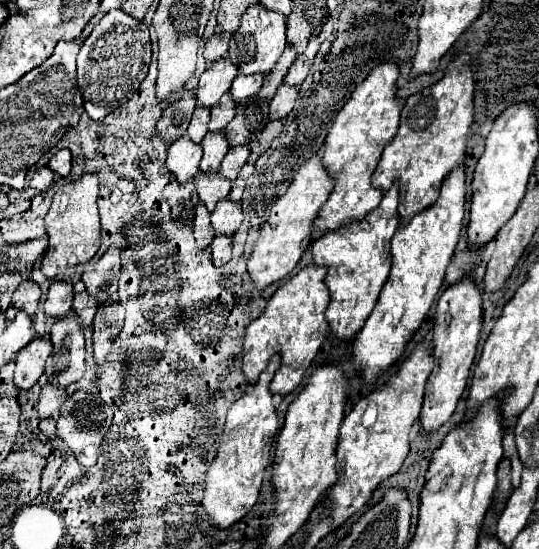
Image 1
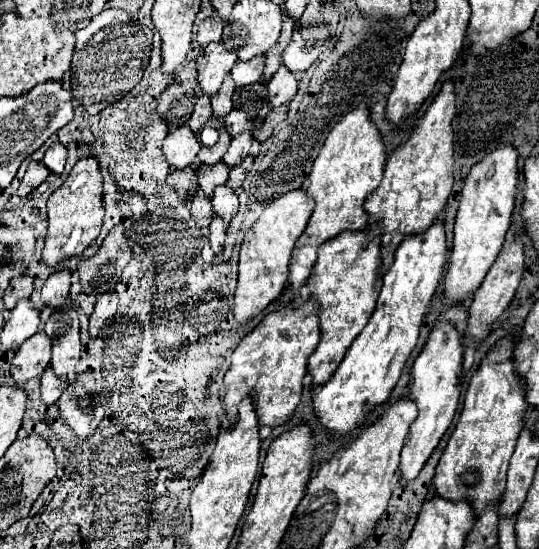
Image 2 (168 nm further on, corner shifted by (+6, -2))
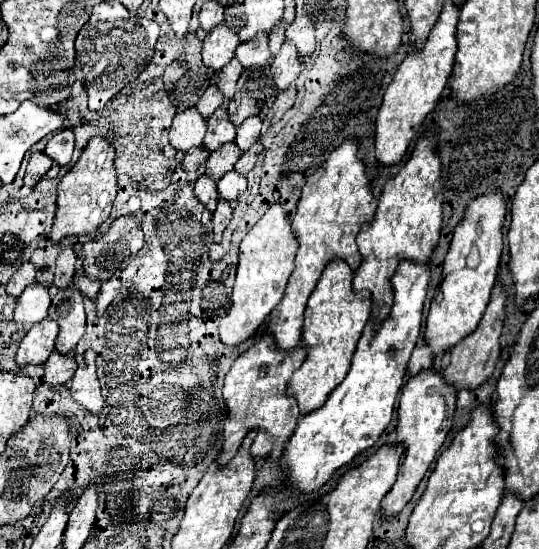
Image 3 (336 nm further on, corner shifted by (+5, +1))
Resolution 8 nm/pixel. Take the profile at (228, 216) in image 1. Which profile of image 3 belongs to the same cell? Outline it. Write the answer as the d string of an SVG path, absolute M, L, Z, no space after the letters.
M234 170L228 172L220 182L218 182L218 194L222 200L234 202L242 194L242 176L236 174Z

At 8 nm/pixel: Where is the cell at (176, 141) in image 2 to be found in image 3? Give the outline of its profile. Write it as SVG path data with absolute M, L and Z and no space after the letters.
M188 108L174 116L168 138L176 150L188 152L202 144L204 134L206 134L206 120L200 116L200 112L196 112L196 108Z

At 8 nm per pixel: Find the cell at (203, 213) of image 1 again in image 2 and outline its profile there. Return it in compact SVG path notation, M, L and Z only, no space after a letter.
M197 191L191 197L191 215L197 223L199 229L207 229L209 223L213 221L213 207L211 207L211 199L207 195L203 195L203 191Z

